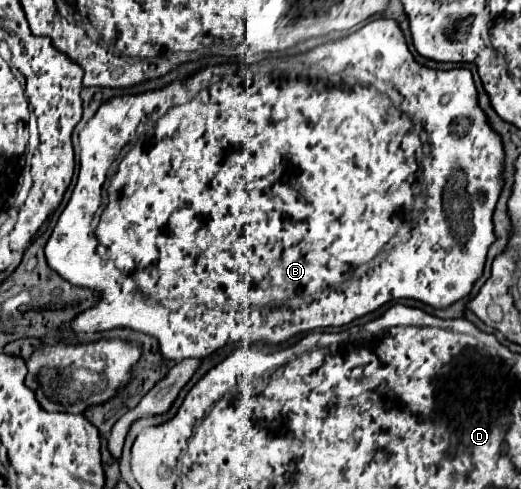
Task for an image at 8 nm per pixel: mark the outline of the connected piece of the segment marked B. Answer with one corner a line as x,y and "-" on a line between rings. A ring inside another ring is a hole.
377,18
377,20
371,20
371,22
367,22
367,24
365,24
365,26
363,26
363,28
359,28
359,30
357,30
357,32
355,32
355,34
351,34
351,36
347,36
347,38
343,38
343,40
341,40
341,39
340,39
340,40
337,40
337,41
333,41
333,42
328,42
328,43
325,43
325,44
323,44
323,45
320,45
320,46
318,46
318,47
316,47
316,48
314,48
314,49
313,49
313,50
310,50
310,51
309,51
309,52
306,52
306,53
302,53
302,54
299,54
299,55
297,55
297,56
296,56
296,57
301,57
301,61
300,61
300,62
297,62
297,63
296,63
296,64
293,64
293,65
292,65
292,67
291,67
291,68
287,68
287,64
281,64
281,70
269,70
269,72
257,72
257,74
251,74
251,76
253,76
253,82
251,82
251,84
247,84
247,80
245,80
245,78
243,78
243,76
239,76
239,74
233,74
233,73
234,73
234,72
235,72
235,73
236,73
236,72
237,72
237,65
235,65
235,68
234,68
234,65
230,65
230,64
221,64
221,66
209,66
209,68
205,68
205,70
200,70
200,71
197,71
197,72
196,72
196,73
194,73
194,74
192,74
192,75
191,75
191,76
189,76
189,77
188,77
188,78
186,78
186,79
183,79
183,80
178,80
178,81
174,81
174,82
172,82
172,83
171,83
171,84
169,84
169,86
166,86
166,87
164,87
164,88
161,88
161,89
157,89
157,92
145,92
145,94
139,94
139,96
125,96
125,98
113,98
113,102
105,102
105,103
103,103
103,104
102,104
102,105
101,105
101,106
100,106
100,108
99,108
99,110
97,110
97,112
96,112
96,114
95,114
95,115
94,115
94,116
93,116
93,118
91,118
91,119
90,119
90,120
89,120
89,121
88,121
88,122
87,122
87,124
86,124
86,126
84,126
84,128
83,128
83,129
82,129
82,130
81,130
81,132
80,132
80,134
79,134
79,143
80,143
80,146
81,146
81,152
80,152
80,154
79,154
79,156
80,156
80,170
79,170
79,174
78,174
78,179
77,179
77,183
76,183
76,185
75,185
75,188
74,188
74,190
73,190
73,193
72,193
72,196
71,196
71,198
70,198
70,200
69,200
69,202
68,202
68,204
67,204
67,206
66,206
66,207
65,207
65,209
64,209
64,210
63,210
63,212
62,212
62,214
61,214
61,216
59,216
59,222
57,222
57,224
56,224
56,226
55,226
55,228
54,228
54,229
53,229
53,232
52,232
52,234
51,234
51,236
50,236
50,238
49,238
49,239
48,239
48,240
47,240
47,246
45,246
45,256
47,256
47,262
49,262
49,266
51,266
51,268
53,268
53,270
55,270
55,272
59,272
59,274
61,274
61,276
63,276
63,278
65,278
65,280
69,280
69,282
71,282
71,284
73,284
73,285
74,285
74,286
79,286
79,287
84,287
84,288
87,288
87,289
91,289
91,290
94,290
94,291
96,291
96,292
98,292
98,293
100,293
100,300
99,300
99,301
98,301
98,302
97,302
97,306
95,306
95,308
90,308
90,309
89,309
89,310
86,310
86,311
84,311
84,312
82,312
82,313
81,313
81,314
79,314
79,315
78,315
78,316
77,316
77,317
76,317
76,318
75,318
75,320
73,320
73,324
71,324
71,328
73,328
73,330
75,330
75,332
103,332
103,330
111,330
111,328
131,328
131,330
137,330
137,332
145,332
145,334
151,334
151,336
155,336
155,338
157,338
157,340
159,340
159,348
161,348
161,354
163,354
163,358
165,358
165,360
183,360
183,358
207,358
207,356
209,356
209,354
213,354
213,352
215,352
215,350
219,350
219,348
223,348
223,346
225,346
225,344
231,344
231,342
259,342
259,340
265,340
265,342
273,342
273,344
277,344
277,342
285,342
285,340
289,340
289,338
291,338
291,336
295,336
295,334
299,334
299,332
309,332
309,330
315,330
315,328
329,328
329,326
345,326
345,324
349,324
349,322
353,322
353,320
355,320
355,318
361,318
361,316
365,316
365,314
367,314
367,312
373,312
373,310
377,310
377,308
381,308
381,306
383,306
383,304
387,304
387,302
391,302
391,300
399,300
399,298
413,298
413,300
419,300
419,302
423,302
423,304
429,304
429,306
433,306
433,308
445,308
445,306
450,306
450,305
452,305
452,304
453,304
453,303
455,303
455,302
457,302
457,300
461,300
461,298
465,298
465,296
467,296
467,294
469,294
469,292
471,292
471,286
473,286
473,282
475,282
475,280
477,280
477,278
479,278
479,276
481,276
481,272
483,272
483,266
485,266
485,256
487,256
487,250
489,250
489,246
491,246
491,244
493,244
493,240
495,240
495,234
493,234
493,222
491,222
491,216
493,216
493,208
495,208
495,204
497,204
497,198
499,198
499,194
501,194
501,186
503,186
503,180
501,180
501,172
503,172
503,158
505,158
505,154
503,154
503,144
501,144
501,138
499,138
499,136
497,136
497,134
495,134
495,132
493,132
493,130
491,130
491,126
489,126
489,124
487,124
487,118
485,118
485,114
483,114
483,112
481,112
481,108
479,108
479,106
477,106
477,90
475,90
475,84
473,84
473,76
471,76
471,72
469,72
469,70
467,70
467,68
455,68
455,70
431,70
431,68
423,68
423,66
421,66
421,64
417,64
417,62
415,62
415,60
413,60
413,56
411,56
411,52
409,52
409,48
407,48
407,42
405,42
405,38
403,38
403,32
401,32
401,28
399,28
399,26
397,26
397,22
395,22
395,20
387,20
387,18
-
381,92
383,92
383,93
386,93
386,94
387,94
387,95
388,95
388,97
389,97
389,98
390,98
390,99
399,99
399,98
400,98
400,99
401,99
401,103
400,103
400,106
399,106
399,107
398,107
398,110
397,110
397,108
395,108
395,106
393,106
393,104
391,104
391,100
389,100
389,98
387,98
387,96
385,96
385,94
381,94
-
405,114
408,114
408,115
409,115
409,116
411,116
411,118
412,118
412,120
413,120
413,121
414,121
414,122
415,122
415,123
423,123
423,131
422,131
422,132
421,132
421,133
420,133
420,137
421,137
421,139
422,139
422,141
423,141
423,142
424,142
424,143
423,143
423,144
424,144
424,145
425,145
425,153
424,153
424,157
423,157
423,158
422,158
422,159
419,159
419,158
421,158
421,156
423,156
423,148
421,148
421,140
419,140
419,136
415,136
415,134
413,134
413,122
411,122
411,120
409,120
409,118
407,118
407,116
405,116
-
110,170
111,170
111,184
109,184
109,190
107,190
107,204
105,204
105,210
103,210
103,214
101,214
101,222
99,222
99,226
97,226
97,236
99,236
99,240
101,240
101,244
103,244
103,246
101,246
101,244
99,244
99,242
98,242
98,240
97,240
97,238
93,238
93,234
95,234
95,232
93,232
93,226
91,226
91,222
93,222
93,218
95,218
95,213
96,213
96,211
97,211
97,210
98,210
98,209
99,209
99,208
100,208
100,207
101,207
101,200
102,200
102,198
103,198
103,194
102,194
102,186
103,186
103,184
104,184
104,183
105,183
105,181
106,181
106,180
107,180
107,178
108,178
108,176
109,176
109,171
110,171
-
415,182
416,182
416,184
417,184
417,183
421,183
421,184
423,184
423,194
422,194
422,195
421,195
421,196
419,196
419,197
418,197
418,198
417,198
417,199
416,199
416,201
415,201
415,202
414,202
414,204
413,204
413,200
415,200
415,196
417,196
417,190
419,190
419,188
413,188
413,184
415,184
-
416,205
425,205
425,208
424,208
424,210
423,210
423,214
421,214
421,216
419,216
419,218
417,218
417,224
415,224
415,226
413,226
413,228
411,228
411,236
409,236
409,240
407,240
407,242
405,242
405,244
397,244
397,246
393,246
393,248
389,248
389,250
383,250
383,246
385,246
385,244
387,244
387,242
389,242
389,238
391,238
391,236
393,236
393,234
395,234
395,232
397,232
397,230
399,230
399,228
401,228
401,224
403,224
403,218
405,218
405,212
407,212
407,210
409,210
409,208
411,208
411,206
412,206
412,208
413,208
413,209
414,209
414,208
416,208
-
375,256
377,256
377,258
379,258
379,264
377,264
377,266
373,266
373,268
369,268
369,272
365,272
365,274
361,274
361,278
353,278
353,270
355,270
355,268
357,268
357,266
361,266
361,264
365,264
365,262
371,262
371,260
373,260
373,258
375,258

